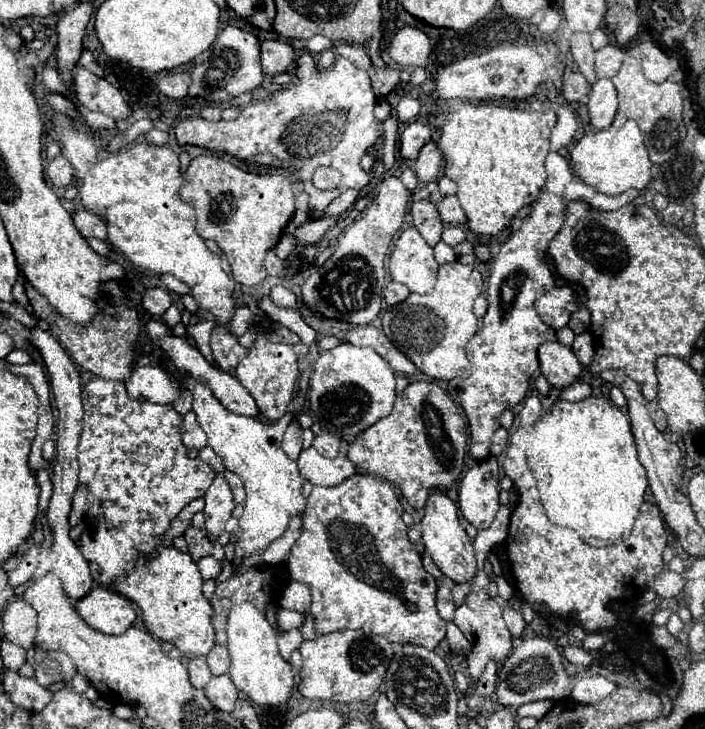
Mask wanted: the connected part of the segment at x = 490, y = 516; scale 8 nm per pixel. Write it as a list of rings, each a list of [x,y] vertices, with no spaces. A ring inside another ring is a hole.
[[[495,457],[471,467],[459,484],[458,505],[463,517],[477,529],[493,523],[499,509],[499,463]]]

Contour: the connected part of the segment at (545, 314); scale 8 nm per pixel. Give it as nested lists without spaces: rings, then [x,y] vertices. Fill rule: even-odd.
[[[557,287],[535,301],[537,315],[553,329],[567,325],[569,315],[575,311],[575,291],[571,287]]]

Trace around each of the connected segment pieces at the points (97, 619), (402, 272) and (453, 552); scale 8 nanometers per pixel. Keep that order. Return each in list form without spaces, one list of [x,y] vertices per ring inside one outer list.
[[[95,587],[81,597],[75,607],[91,627],[109,635],[121,635],[137,619],[131,603],[123,595],[105,587]]]
[[[407,227],[389,257],[391,277],[407,285],[409,291],[425,295],[433,291],[437,269],[439,265],[433,257],[433,249],[423,241],[415,227]]]
[[[441,491],[431,493],[427,507],[425,507],[425,517],[421,519],[421,533],[423,533],[423,547],[435,561],[435,565],[447,575],[449,579],[457,583],[467,583],[477,575],[477,561],[475,561],[475,551],[469,535],[465,529],[459,525],[459,509],[457,505]]]

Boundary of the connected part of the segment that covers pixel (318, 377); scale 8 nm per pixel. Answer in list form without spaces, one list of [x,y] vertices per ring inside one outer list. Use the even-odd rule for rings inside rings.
[[[341,341],[337,347],[319,355],[313,365],[309,401],[315,421],[335,437],[359,435],[375,421],[387,417],[395,401],[395,371],[371,347],[357,347]]]

